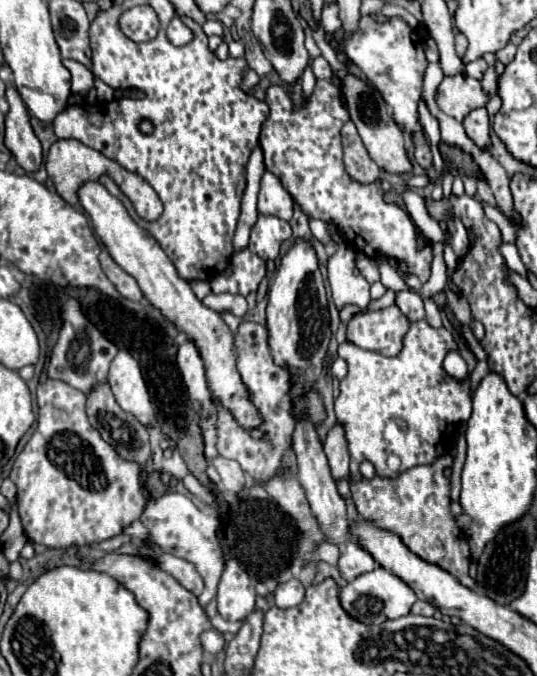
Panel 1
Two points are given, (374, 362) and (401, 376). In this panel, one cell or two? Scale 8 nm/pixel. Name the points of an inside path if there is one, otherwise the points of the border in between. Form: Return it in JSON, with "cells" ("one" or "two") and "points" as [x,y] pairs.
{"cells":"one","points":[[378,385]]}

